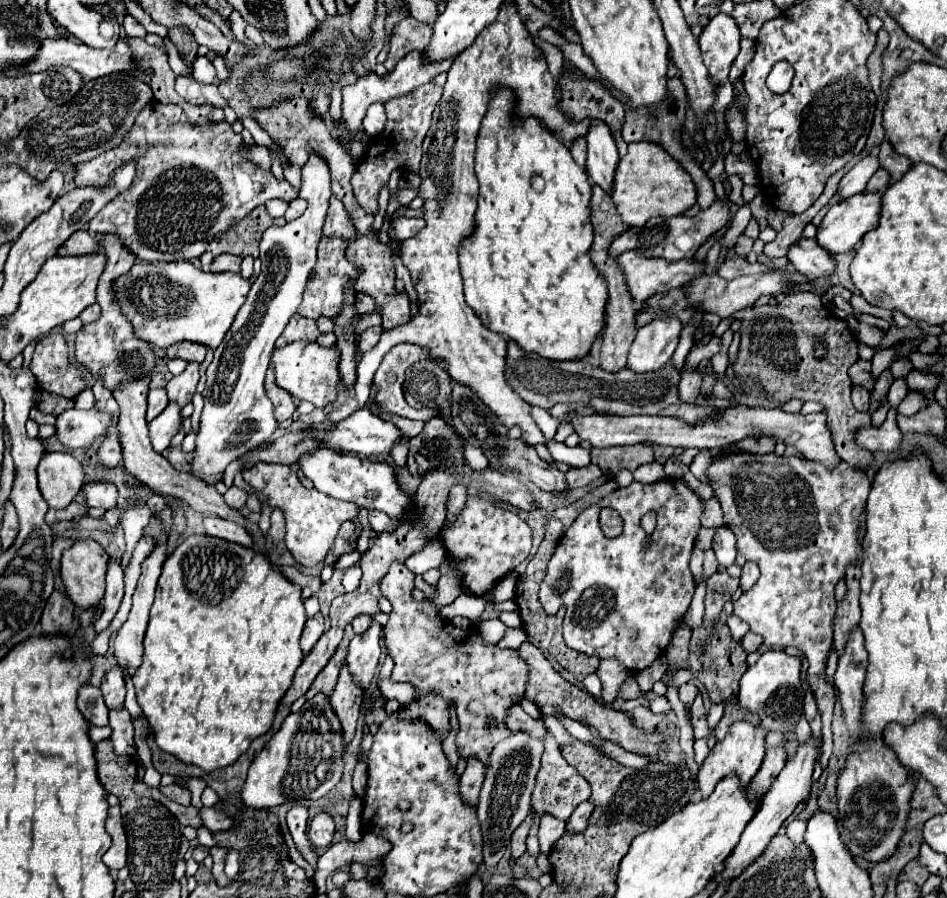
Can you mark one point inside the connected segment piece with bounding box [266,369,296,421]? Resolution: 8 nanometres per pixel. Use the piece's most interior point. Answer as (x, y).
(284, 406)

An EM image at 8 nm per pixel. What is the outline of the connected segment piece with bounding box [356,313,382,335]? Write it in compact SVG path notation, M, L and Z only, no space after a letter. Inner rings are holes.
M376 313L366 315L366 317L362 317L362 321L356 325L356 333L360 335L362 331L366 331L366 329L370 329L370 327L376 327L376 325L380 325L380 323L382 323L382 319L380 319Z

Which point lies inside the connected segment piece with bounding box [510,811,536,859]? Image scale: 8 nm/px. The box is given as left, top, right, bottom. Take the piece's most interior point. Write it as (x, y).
(518, 846)

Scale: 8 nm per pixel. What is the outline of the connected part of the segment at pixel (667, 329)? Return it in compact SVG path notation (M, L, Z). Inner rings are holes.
M654 319L652 323L644 325L630 347L628 353L628 367L634 373L648 373L654 369L662 369L668 359L672 357L678 339L680 339L682 325L678 319Z

